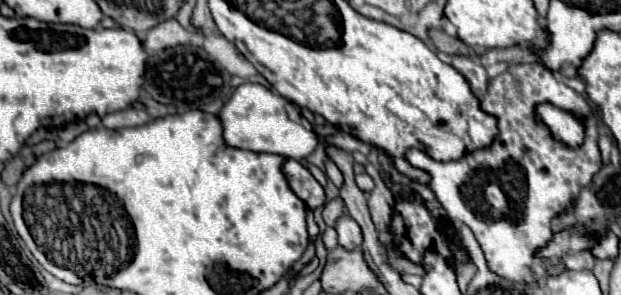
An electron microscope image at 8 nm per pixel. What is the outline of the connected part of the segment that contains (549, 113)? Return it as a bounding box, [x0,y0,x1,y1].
[535,103,585,149]

